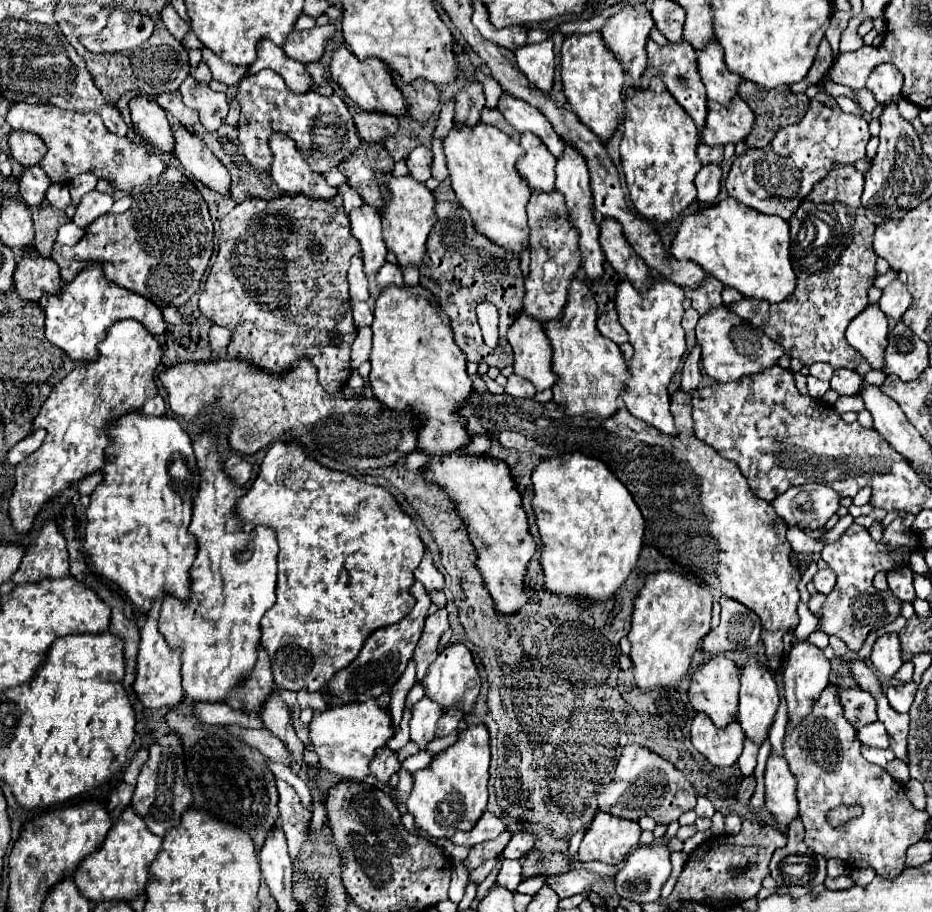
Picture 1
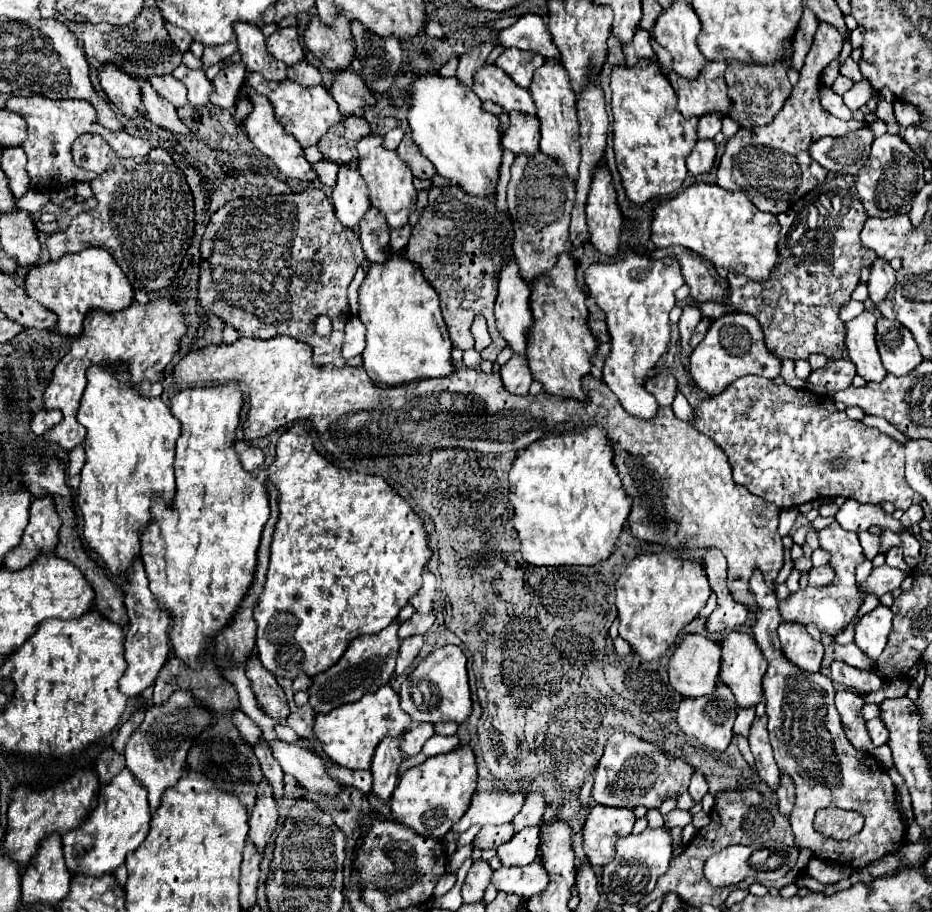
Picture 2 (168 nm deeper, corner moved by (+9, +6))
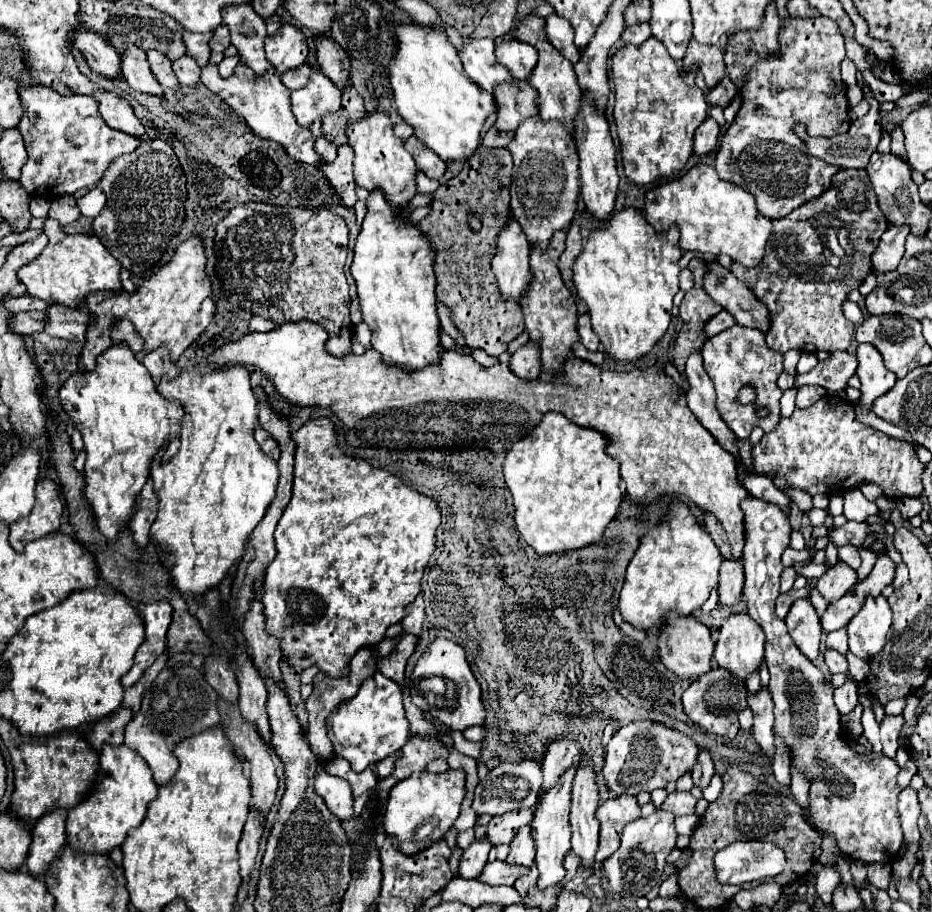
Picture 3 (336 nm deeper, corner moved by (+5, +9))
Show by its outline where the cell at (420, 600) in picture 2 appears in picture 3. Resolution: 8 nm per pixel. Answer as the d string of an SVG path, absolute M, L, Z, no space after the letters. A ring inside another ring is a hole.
M418 595L416 601L406 607L406 619L402 621L402 631L418 637L422 633L422 623L424 623L424 601L422 595Z

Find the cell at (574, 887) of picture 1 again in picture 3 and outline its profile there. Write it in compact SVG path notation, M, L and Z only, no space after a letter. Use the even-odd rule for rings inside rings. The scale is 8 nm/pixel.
M492 861L484 865L478 881L486 885L512 885L524 873L528 873L526 867L512 867L504 861Z

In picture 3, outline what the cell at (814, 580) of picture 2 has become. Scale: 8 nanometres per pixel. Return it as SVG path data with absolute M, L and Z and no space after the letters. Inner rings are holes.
M838 561L834 567L830 567L820 579L818 579L818 591L822 593L822 597L828 603L838 601L840 597L844 597L856 583L858 575L852 567L848 567L846 563Z

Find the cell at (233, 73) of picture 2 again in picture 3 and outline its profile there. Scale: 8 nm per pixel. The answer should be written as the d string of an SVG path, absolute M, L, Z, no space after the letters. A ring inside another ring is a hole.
M234 55L234 57L224 57L224 61L218 65L218 73L220 73L222 77L232 75L234 67L238 65L238 61L240 61L240 55Z

